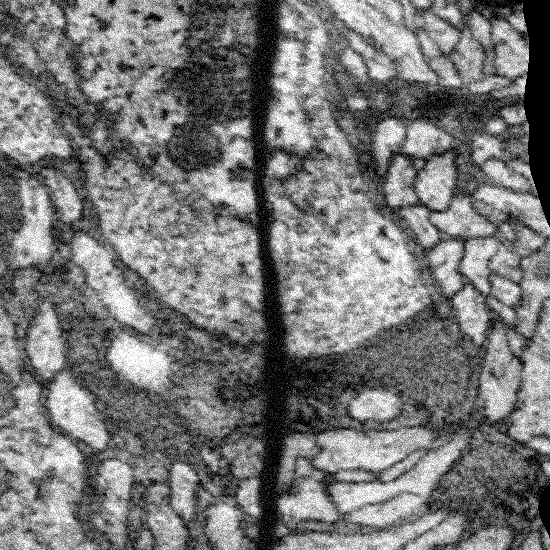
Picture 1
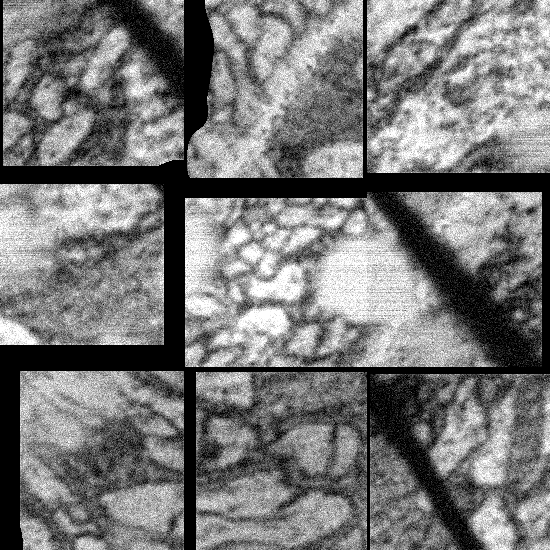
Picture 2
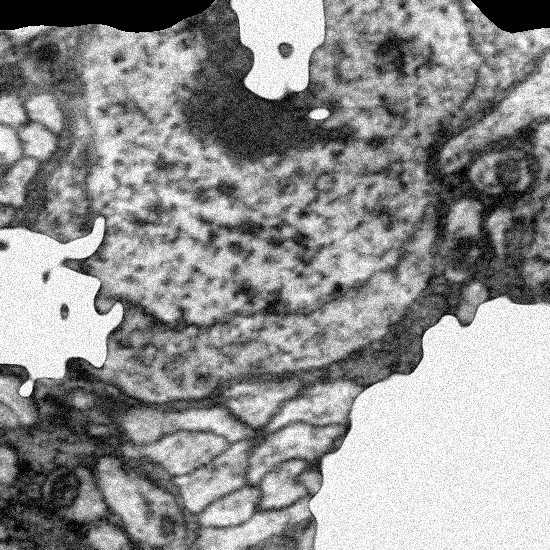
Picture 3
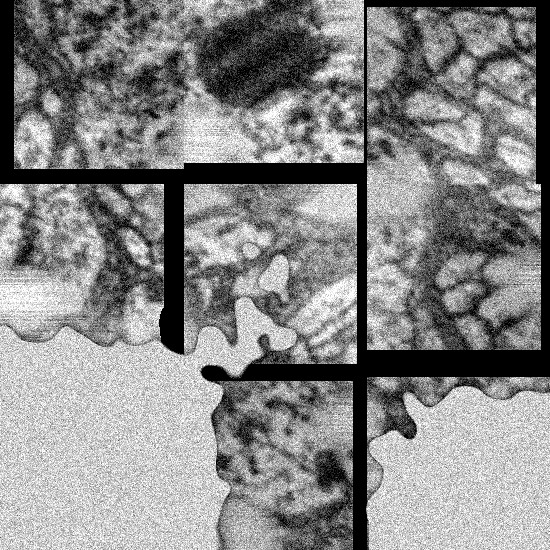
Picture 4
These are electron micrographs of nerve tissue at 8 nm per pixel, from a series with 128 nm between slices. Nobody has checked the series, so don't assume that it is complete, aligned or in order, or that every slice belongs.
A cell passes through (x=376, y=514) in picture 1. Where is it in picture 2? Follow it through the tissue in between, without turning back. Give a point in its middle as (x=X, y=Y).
(x=169, y=454)

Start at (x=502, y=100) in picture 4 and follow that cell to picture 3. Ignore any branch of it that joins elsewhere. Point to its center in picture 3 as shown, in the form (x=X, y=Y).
(x=221, y=547)

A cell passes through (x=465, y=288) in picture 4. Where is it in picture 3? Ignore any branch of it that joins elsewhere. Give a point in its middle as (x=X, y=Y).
(x=36, y=141)

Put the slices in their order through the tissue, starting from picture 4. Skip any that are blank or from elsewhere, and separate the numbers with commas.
4, 3, 1, 2

